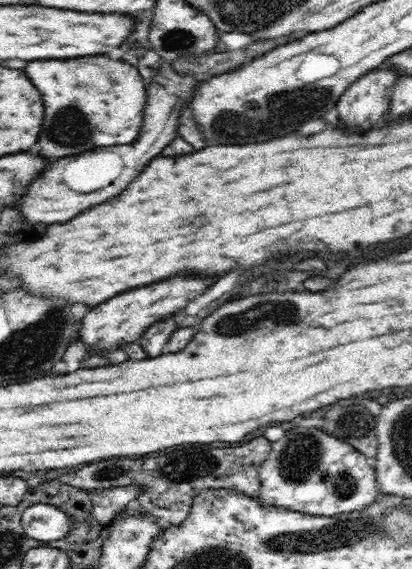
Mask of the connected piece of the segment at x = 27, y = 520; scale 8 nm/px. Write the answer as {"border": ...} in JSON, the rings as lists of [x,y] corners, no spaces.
{"border":[[[33,504],[22,514],[23,533],[39,541],[61,540],[71,526],[69,515],[51,504]]]}

